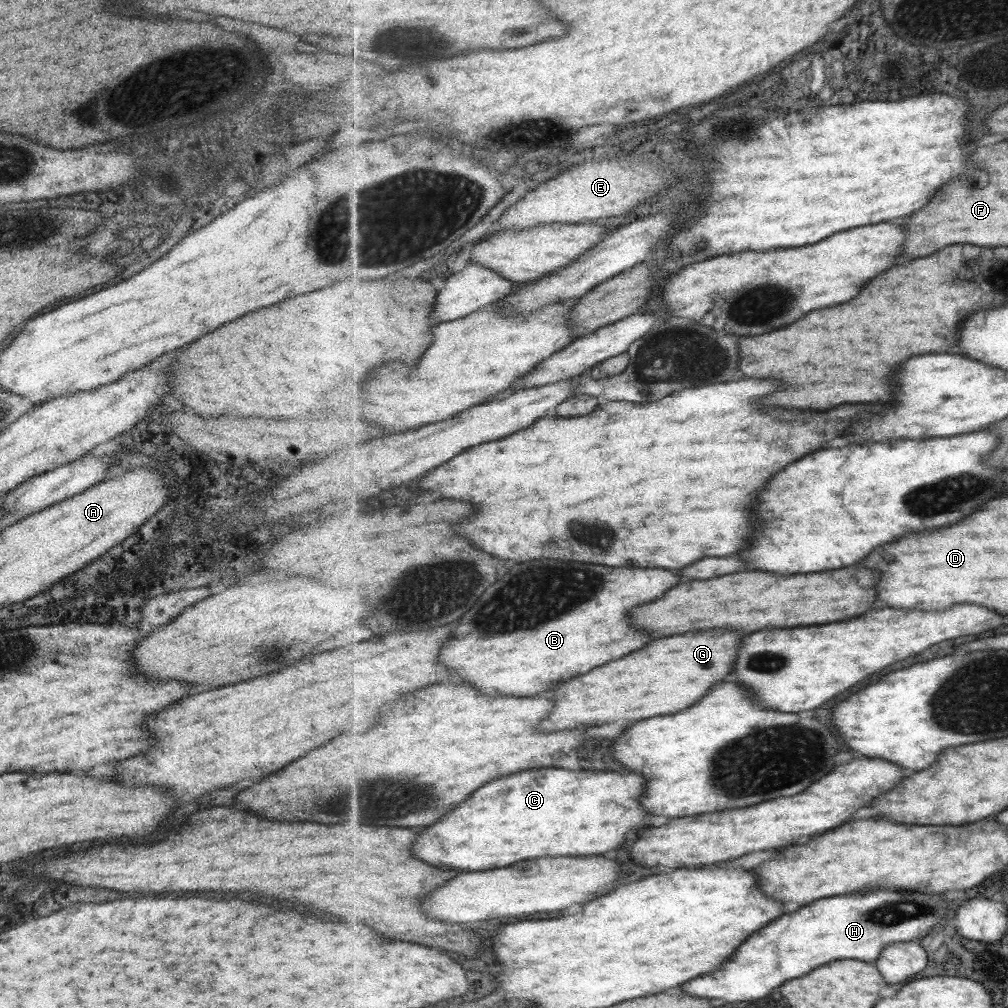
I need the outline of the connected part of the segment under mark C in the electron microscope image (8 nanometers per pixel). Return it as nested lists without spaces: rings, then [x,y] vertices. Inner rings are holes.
[[[543,768],[505,776],[485,784],[471,796],[471,800],[465,800],[447,814],[441,824],[427,828],[413,846],[413,852],[437,868],[457,873],[505,868],[527,858],[605,854],[609,850],[617,850],[627,840],[629,832],[647,828],[651,814],[639,804],[639,798],[645,792],[645,782],[645,776],[635,772],[623,776],[621,772],[573,772],[565,768]]]

